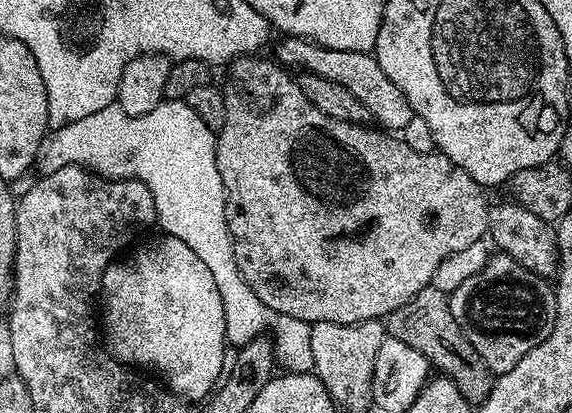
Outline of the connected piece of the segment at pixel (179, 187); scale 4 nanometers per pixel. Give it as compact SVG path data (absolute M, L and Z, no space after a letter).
M162 100L143 116L131 116L114 104L91 116L83 116L83 120L75 120L75 124L63 124L50 129L39 144L36 173L50 174L64 166L83 166L94 174L100 174L102 178L134 178L142 182L155 200L156 225L162 226L165 229L162 231L168 237L183 240L183 244L187 244L187 248L191 248L191 252L195 252L195 256L199 256L199 260L203 260L203 264L207 264L211 271L215 288L219 288L219 300L223 300L226 343L230 347L240 348L268 332L276 365L282 371L291 374L307 374L312 371L315 359L311 353L310 323L283 316L267 308L267 304L263 304L263 300L259 300L259 296L255 296L252 288L245 283L235 264L233 237L229 234L225 219L225 189L217 167L217 135L211 128L207 128L207 124L203 124L203 120L199 120L195 108L191 108L188 101Z

